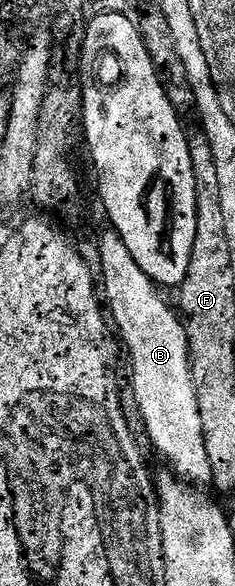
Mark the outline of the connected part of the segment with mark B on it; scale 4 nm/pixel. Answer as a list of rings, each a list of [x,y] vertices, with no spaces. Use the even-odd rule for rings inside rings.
[[[107,229],[105,233],[101,233],[98,238],[98,249],[100,251],[100,261],[101,264],[99,266],[99,273],[101,272],[103,275],[103,283],[105,285],[105,293],[103,289],[103,295],[105,295],[109,301],[109,305],[111,307],[111,311],[109,310],[112,322],[113,319],[121,333],[120,340],[122,344],[126,345],[129,351],[129,357],[132,363],[132,375],[129,378],[130,384],[133,386],[133,390],[135,391],[135,397],[139,402],[140,410],[143,412],[144,425],[146,430],[146,436],[148,440],[151,439],[152,443],[155,445],[156,449],[167,459],[168,463],[171,465],[170,470],[181,480],[188,481],[193,485],[205,485],[210,484],[212,482],[213,476],[211,475],[211,465],[208,462],[207,456],[207,447],[206,447],[206,437],[203,435],[203,423],[199,416],[198,409],[198,399],[197,399],[197,391],[196,385],[193,382],[193,373],[192,373],[192,358],[189,352],[189,340],[186,337],[186,331],[184,327],[184,322],[182,318],[176,313],[176,310],[173,310],[161,299],[160,293],[153,282],[150,280],[149,276],[146,275],[144,271],[139,267],[137,263],[135,263],[135,259],[131,256],[131,251],[127,250],[127,245],[123,243],[122,237],[112,229]]]

